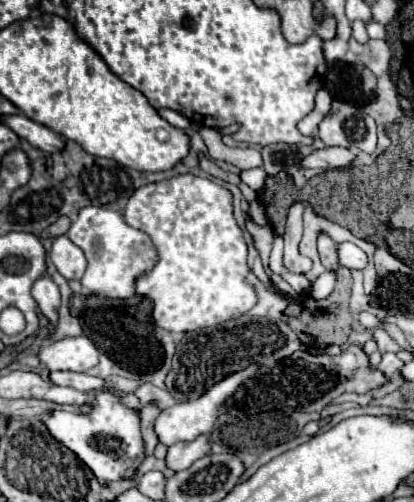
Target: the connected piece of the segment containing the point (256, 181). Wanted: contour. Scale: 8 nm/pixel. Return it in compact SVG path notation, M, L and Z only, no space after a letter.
M253 168L253 170L241 172L241 180L243 180L247 186L251 186L255 192L259 192L261 186L265 186L265 178L267 178L267 174L265 174L263 168Z

